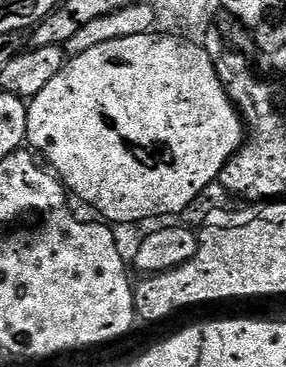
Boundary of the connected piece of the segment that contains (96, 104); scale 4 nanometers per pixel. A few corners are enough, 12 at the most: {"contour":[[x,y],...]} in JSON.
{"contour":[[100,42],[26,144],[111,225],[185,213],[244,143],[205,47]]}

